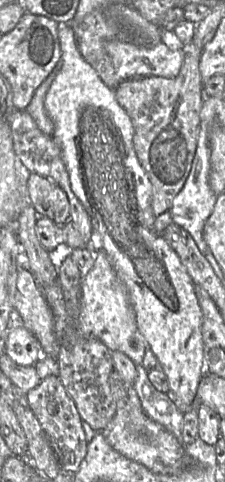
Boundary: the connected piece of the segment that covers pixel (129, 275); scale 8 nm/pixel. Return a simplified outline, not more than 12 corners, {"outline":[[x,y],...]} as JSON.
{"outline":[[59,23],[44,102],[138,329],[195,408],[195,284],[154,230],[115,90]]}

